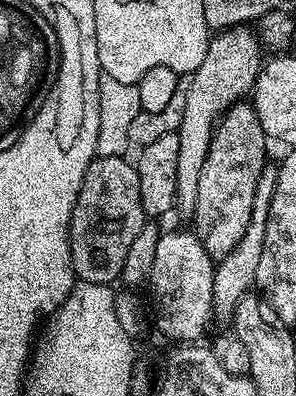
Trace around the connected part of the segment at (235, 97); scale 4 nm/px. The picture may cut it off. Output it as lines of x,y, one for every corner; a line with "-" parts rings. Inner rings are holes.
232,27
216,32
207,42
207,54
201,59
201,67
190,74
191,82
185,99
185,115
181,115
179,146
177,147
177,195
176,214
190,218
197,203
197,178
201,175
201,163
209,153
209,143
215,127
230,105
244,100
254,90
255,80
261,68
259,49
261,42
247,27
-
247,93
247,94
246,94

